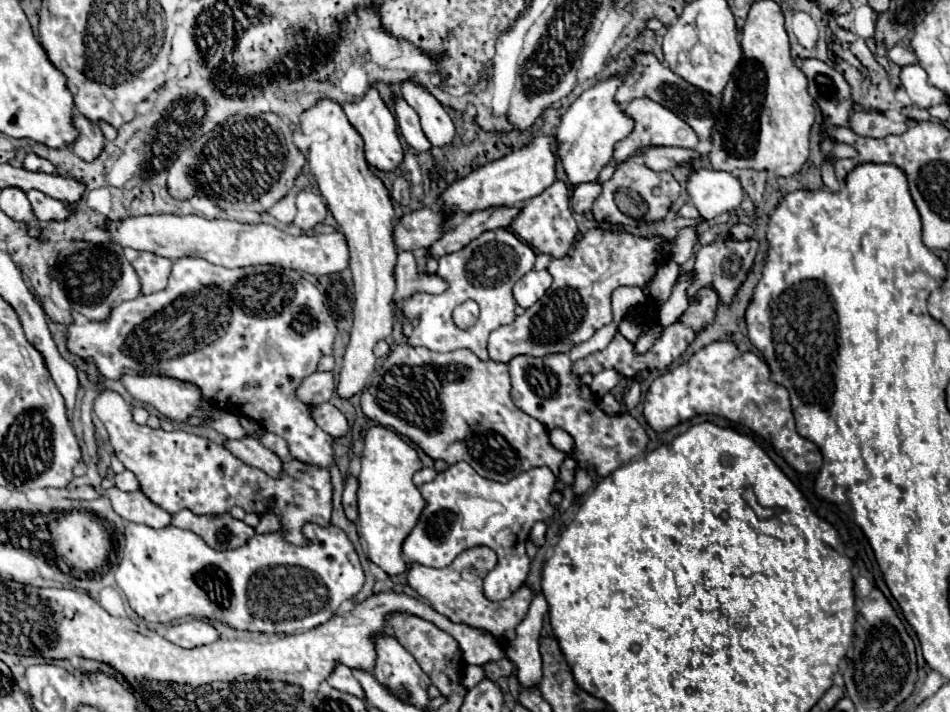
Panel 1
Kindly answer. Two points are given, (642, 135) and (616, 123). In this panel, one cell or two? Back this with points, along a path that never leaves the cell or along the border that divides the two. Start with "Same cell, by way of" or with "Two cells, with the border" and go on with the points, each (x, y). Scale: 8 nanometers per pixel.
Two cells, with the border (597, 180), (600, 171), (611, 161), (615, 146), (622, 139), (626, 139), (634, 130), (635, 122), (625, 112), (625, 106)

